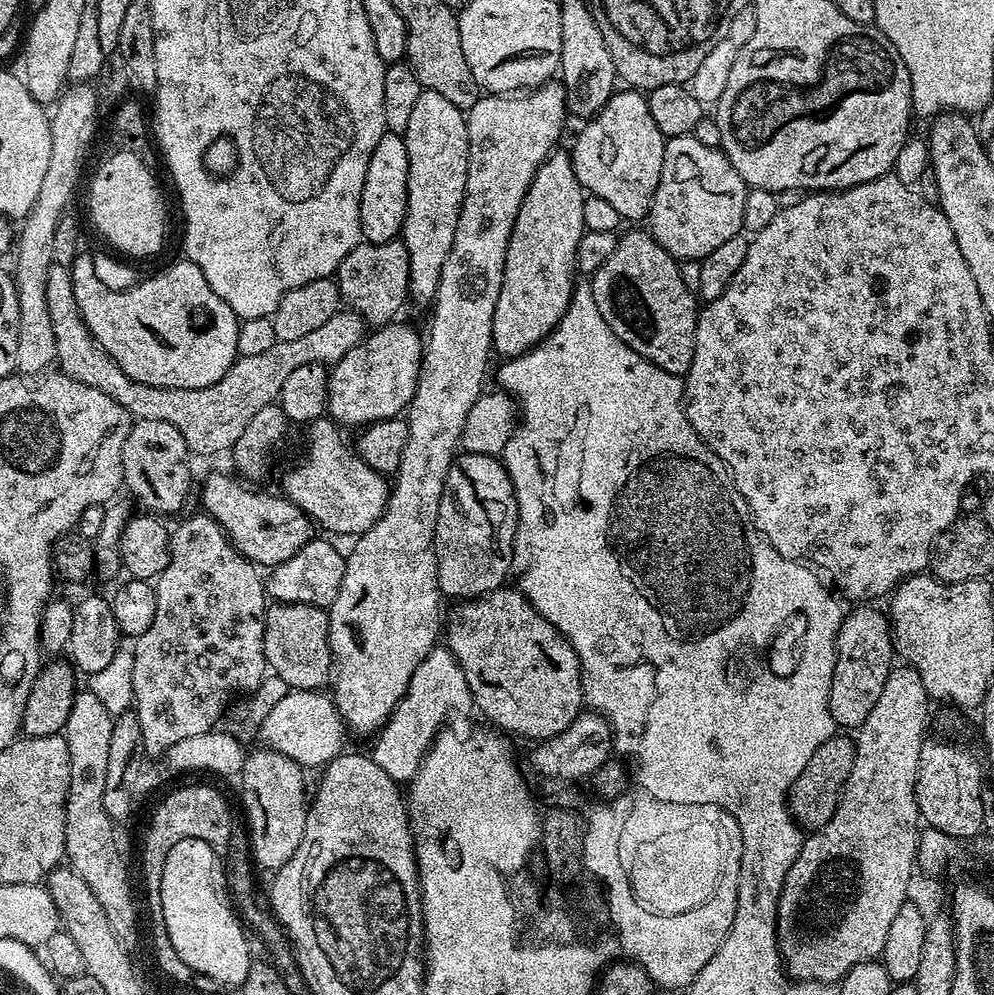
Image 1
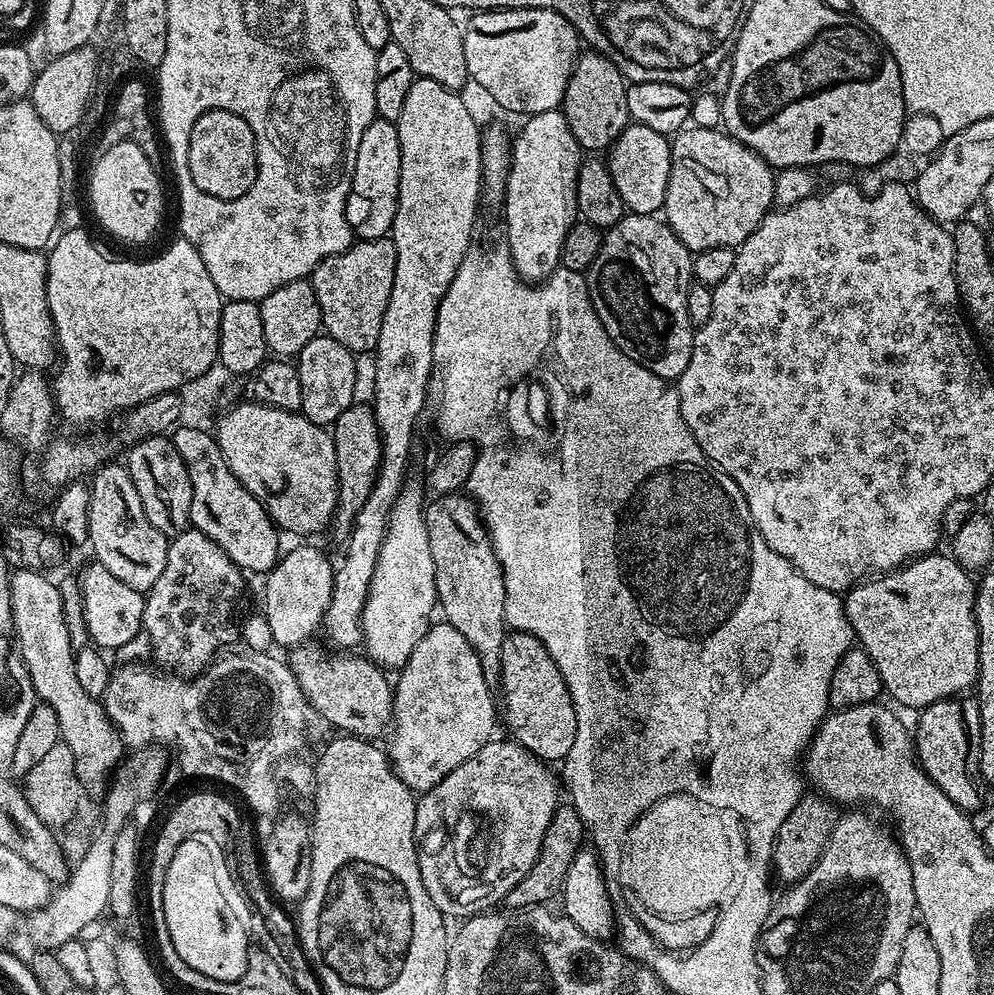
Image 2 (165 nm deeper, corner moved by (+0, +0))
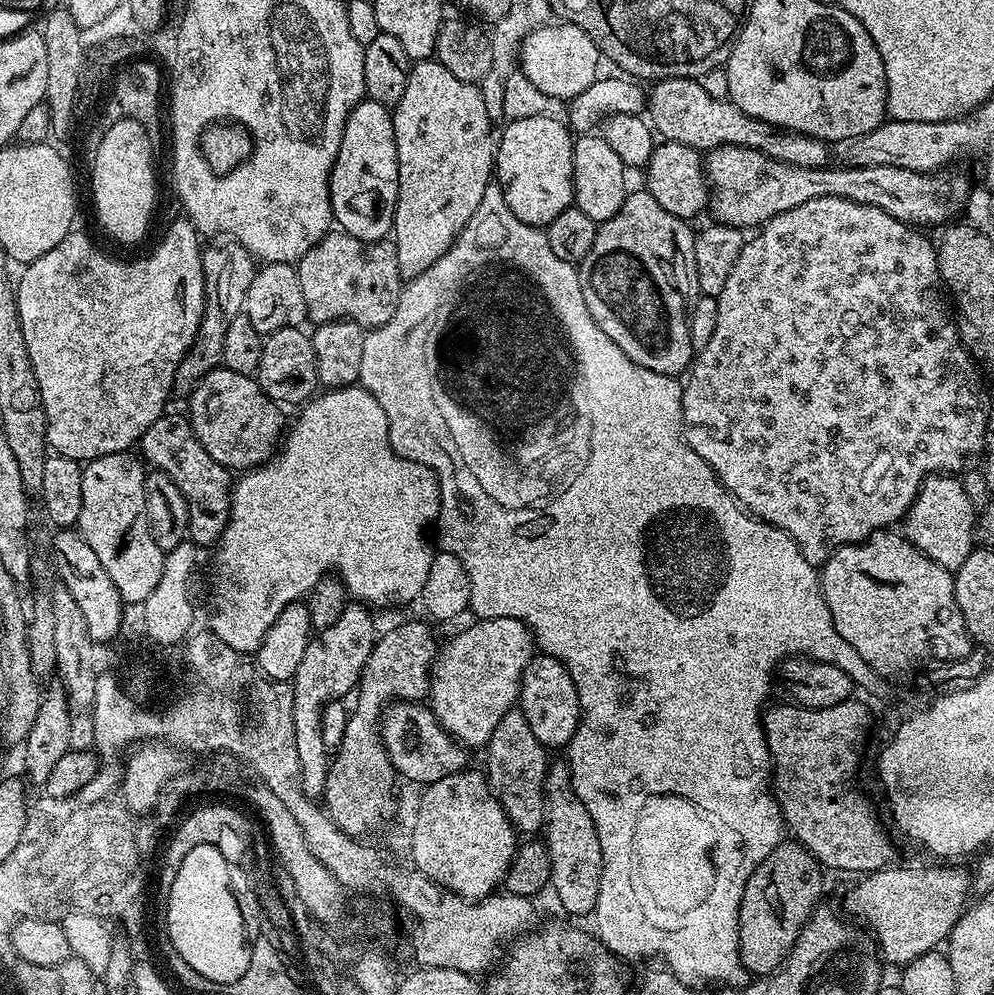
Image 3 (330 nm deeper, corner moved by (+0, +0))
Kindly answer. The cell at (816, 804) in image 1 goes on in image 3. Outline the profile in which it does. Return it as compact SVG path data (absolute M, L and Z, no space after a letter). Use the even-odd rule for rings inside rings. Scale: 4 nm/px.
M792 838L785 839L765 860L759 861L755 866L757 868L749 874L748 881L744 884L744 893L740 896L740 916L738 915L740 961L753 977L767 978L780 969L794 942L800 937L804 924L812 919L813 912L821 903L820 895L824 892L825 873L822 871L822 865L814 858L814 854L810 854L810 850L806 850Z

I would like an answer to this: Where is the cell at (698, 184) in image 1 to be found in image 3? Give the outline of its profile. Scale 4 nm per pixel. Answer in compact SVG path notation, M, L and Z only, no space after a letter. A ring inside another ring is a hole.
M725 144L711 149L703 165L710 189L711 219L741 230L759 229L770 218L819 196L837 196L866 206L878 206L878 210L886 210L886 214L909 226L944 226L949 223L948 216L954 215L968 196L968 180L964 176L943 180L943 175L902 170L902 166L829 166L822 169L790 166L758 150Z

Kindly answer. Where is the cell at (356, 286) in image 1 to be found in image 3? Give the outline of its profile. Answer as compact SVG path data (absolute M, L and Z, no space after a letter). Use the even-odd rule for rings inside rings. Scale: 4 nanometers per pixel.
M343 230L329 231L296 264L298 282L302 282L302 298L306 298L308 320L313 325L335 320L352 320L363 330L371 330L390 322L400 301L402 277L398 270L398 250L391 239L359 240Z

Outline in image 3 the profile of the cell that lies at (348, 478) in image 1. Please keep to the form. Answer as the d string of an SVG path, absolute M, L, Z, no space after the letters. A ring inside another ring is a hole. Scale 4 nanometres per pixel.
M223 366L198 382L186 404L186 415L197 442L214 462L229 470L251 470L271 460L286 428L286 420L284 424L284 416L280 413L283 412L281 405L270 399L252 376L238 374Z

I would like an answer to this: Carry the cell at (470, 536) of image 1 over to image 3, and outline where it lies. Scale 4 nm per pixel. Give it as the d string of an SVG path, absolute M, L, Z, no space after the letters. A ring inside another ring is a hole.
M513 710L502 714L502 720L498 722L498 726L494 726L494 734L490 734L486 751L488 751L488 768L486 767L488 785L494 798L510 818L513 828L520 834L524 834L524 832L539 833L546 823L544 775L548 772L550 756L544 745L538 742L538 738L534 738L534 730L530 730L530 722L526 722L523 712Z

